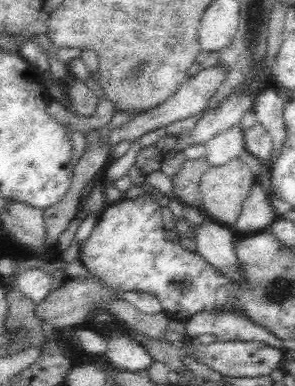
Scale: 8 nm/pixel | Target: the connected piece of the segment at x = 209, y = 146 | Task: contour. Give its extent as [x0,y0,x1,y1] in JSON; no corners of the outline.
[204,124,246,166]

